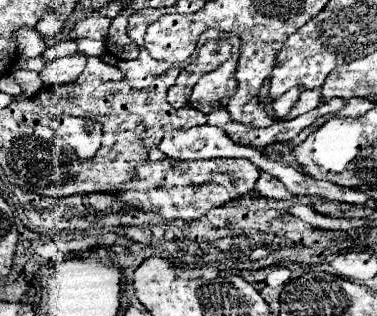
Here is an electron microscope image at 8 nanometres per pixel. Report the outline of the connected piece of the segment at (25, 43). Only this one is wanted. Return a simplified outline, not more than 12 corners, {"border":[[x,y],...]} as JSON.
{"border":[[17,30],[17,56],[35,58],[45,52],[37,30]]}

